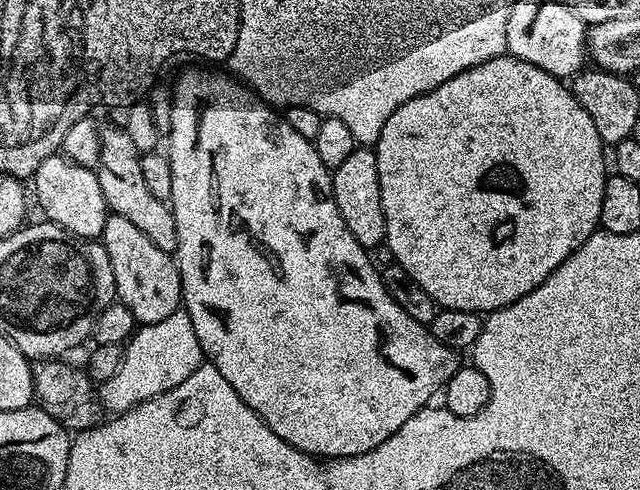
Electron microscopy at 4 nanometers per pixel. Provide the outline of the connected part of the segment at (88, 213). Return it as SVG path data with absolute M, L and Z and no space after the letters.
M59 153L48 157L40 165L40 169L36 169L36 173L32 177L34 183L34 191L32 187L32 195L38 198L38 203L42 206L42 211L49 222L54 223L57 227L63 227L64 230L72 235L77 235L79 239L98 239L101 236L108 208L104 201L104 193L100 189L100 181L97 174L91 168L76 165L71 159L67 159L65 155Z

